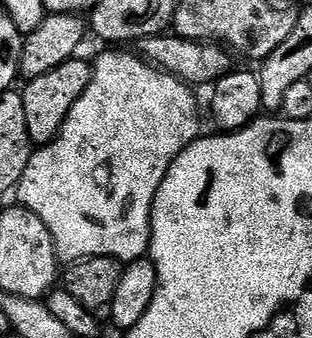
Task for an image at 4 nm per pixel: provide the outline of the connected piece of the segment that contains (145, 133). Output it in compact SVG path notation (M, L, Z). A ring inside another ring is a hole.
M127 50L107 51L111 52L107 52L104 54L104 56L99 56L96 58L96 60L93 60L91 81L89 82L89 86L85 90L85 94L81 94L81 98L77 98L77 102L73 106L73 110L69 110L69 118L65 118L65 122L61 126L58 136L56 136L50 144L44 144L36 147L34 151L32 151L31 157L29 158L29 166L25 166L25 174L20 178L17 189L17 195L19 195L18 203L22 205L22 207L29 209L29 211L31 211L33 214L37 214L37 218L41 218L41 222L45 222L45 226L49 230L49 234L55 243L55 254L59 257L60 261L63 262L87 260L91 256L111 256L113 259L120 262L130 262L133 260L144 259L144 257L148 255L151 246L151 208L155 205L155 195L157 194L157 190L161 186L163 179L166 178L167 171L171 169L171 164L176 160L176 158L179 157L179 155L181 155L181 153L183 153L184 148L186 148L188 144L192 144L192 142L195 140L200 139L201 136L201 131L199 132L199 104L197 101L195 101L194 94L191 93L194 92L192 85L185 84L182 80L178 80L176 76L171 76L168 74L168 72L162 71L148 64L146 60L140 58L138 55L132 54L132 56L130 56L129 53L123 52Z

